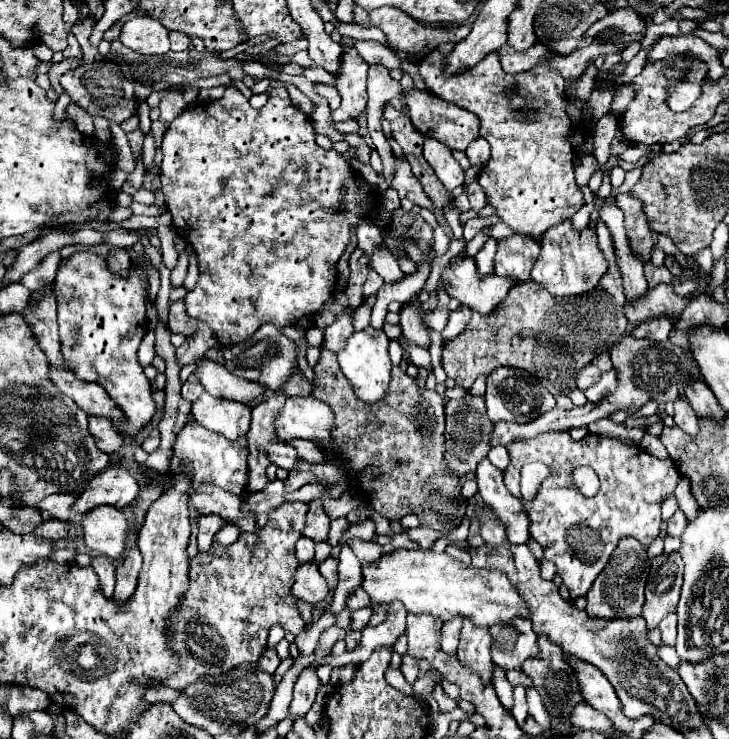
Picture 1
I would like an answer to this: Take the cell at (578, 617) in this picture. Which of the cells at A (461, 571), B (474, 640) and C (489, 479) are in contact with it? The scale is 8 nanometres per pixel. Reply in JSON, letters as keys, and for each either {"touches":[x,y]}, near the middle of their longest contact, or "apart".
{"A":{"touches":[514,587]},"B":"apart","C":{"touches":[516,544]}}

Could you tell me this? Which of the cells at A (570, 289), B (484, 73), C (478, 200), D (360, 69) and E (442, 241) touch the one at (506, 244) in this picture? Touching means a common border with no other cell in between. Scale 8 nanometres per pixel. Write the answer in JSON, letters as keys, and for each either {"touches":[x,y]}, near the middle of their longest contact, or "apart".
{"A":{"touches":[536,258]},"B":{"touches":[527,235]},"C":"apart","D":"apart","E":"apart"}

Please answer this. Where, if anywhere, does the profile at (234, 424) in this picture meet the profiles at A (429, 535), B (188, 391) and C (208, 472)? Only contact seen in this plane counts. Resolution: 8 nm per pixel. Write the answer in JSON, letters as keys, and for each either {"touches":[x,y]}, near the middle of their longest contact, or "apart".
{"A":"apart","B":{"touches":[197,397]},"C":{"touches":[217,431]}}

